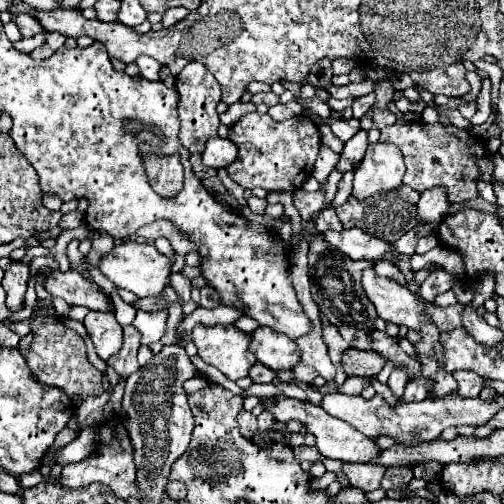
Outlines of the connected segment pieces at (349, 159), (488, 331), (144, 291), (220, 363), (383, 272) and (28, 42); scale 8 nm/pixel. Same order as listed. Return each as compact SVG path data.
M361 129L344 144L340 154L340 161L335 169L342 173L353 171L356 165L363 159L368 144L368 132Z
M465 306L463 312L463 328L483 346L493 346L497 342L503 340L503 332L499 328L493 328L489 326L483 316L479 316L479 312L473 308L473 306Z
M125 242L113 248L101 262L101 272L117 286L131 290L135 296L159 296L165 286L169 286L171 276L171 262L167 256L159 254L153 244L139 244L139 242Z
M195 326L191 340L203 362L221 370L229 380L245 378L257 362L255 354L249 352L251 336L237 326Z
M377 262L373 270L375 270L377 276L385 276L385 278L389 278L389 280L395 280L397 284L405 284L405 276L403 276L401 270L395 268L391 262Z
M42 30L39 34L33 37L23 38L18 42L13 43L13 46L21 52L30 53L34 49L36 49L36 47L39 47L44 44L45 36L47 35L47 33L48 32L46 30Z

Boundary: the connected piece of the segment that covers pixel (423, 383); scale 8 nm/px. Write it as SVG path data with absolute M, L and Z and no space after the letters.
M409 380L403 392L403 402L419 402L427 398L431 380Z

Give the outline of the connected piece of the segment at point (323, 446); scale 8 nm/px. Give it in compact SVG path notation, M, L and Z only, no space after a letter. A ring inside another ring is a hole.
M277 396L277 404L273 406L267 406L263 404L265 410L271 410L275 420L279 422L289 422L289 420L299 420L311 434L315 434L317 438L317 446L319 446L319 452L323 458L335 458L335 460L341 460L341 462L359 462L359 464L369 464L375 460L375 456L379 456L381 448L377 446L375 440L363 436L361 432L355 432L355 428L351 428L347 422L335 418L335 416L329 416L327 412L323 412L323 408L319 406L313 406L313 404L305 404L305 402L299 402L299 400L293 400L293 398L285 398L285 396Z

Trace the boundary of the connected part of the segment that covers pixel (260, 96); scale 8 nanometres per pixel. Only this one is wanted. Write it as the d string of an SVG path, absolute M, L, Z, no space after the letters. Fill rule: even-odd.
M272 91L257 92L257 94L253 94L253 96L251 96L251 102L253 102L253 104L255 105L260 104L260 102L263 102L270 107L279 103L279 96L277 96Z

